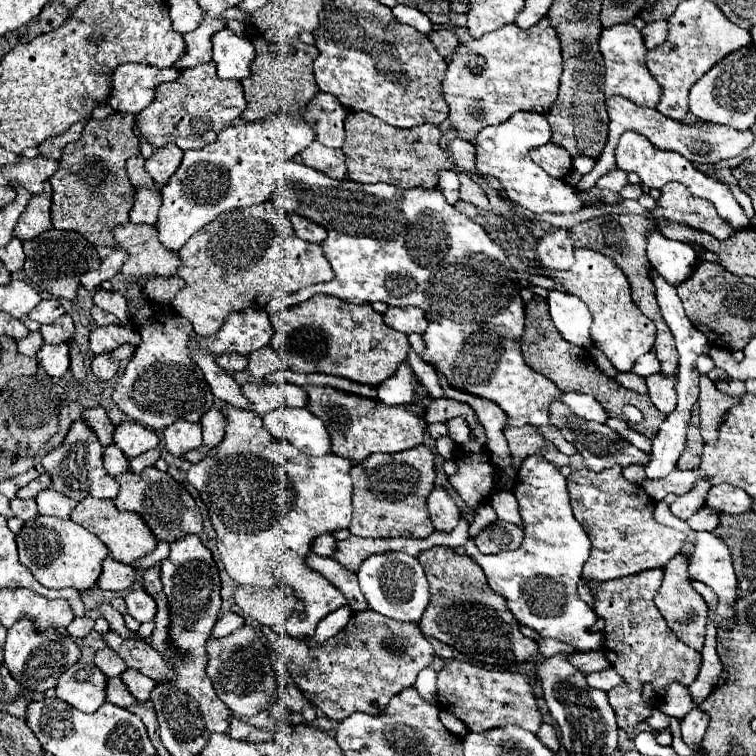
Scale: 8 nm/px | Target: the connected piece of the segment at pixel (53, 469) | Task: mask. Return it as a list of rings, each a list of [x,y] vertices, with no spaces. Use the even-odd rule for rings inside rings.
[[[80,418],[72,424],[66,440],[62,442],[62,446],[58,446],[56,450],[48,452],[42,458],[42,466],[46,468],[46,472],[52,476],[52,488],[56,492],[62,492],[74,500],[84,500],[86,496],[92,498],[110,498],[114,500],[118,494],[118,482],[114,476],[110,476],[104,470],[104,448],[98,440],[98,436],[94,434],[94,430],[90,430],[90,426]]]

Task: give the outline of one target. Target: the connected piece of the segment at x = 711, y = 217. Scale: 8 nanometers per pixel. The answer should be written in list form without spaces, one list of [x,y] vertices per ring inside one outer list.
[[[668,182],[666,186],[662,186],[656,208],[650,210],[648,216],[652,220],[678,222],[688,228],[708,232],[718,240],[732,236],[732,230],[726,226],[726,222],[718,218],[714,204],[690,194],[690,190],[686,190],[686,186],[678,182]]]

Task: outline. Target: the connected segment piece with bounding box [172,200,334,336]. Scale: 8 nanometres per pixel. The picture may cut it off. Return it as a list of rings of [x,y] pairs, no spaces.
[[[268,200],[268,202],[262,202],[262,204],[256,204],[256,206],[250,206],[250,208],[242,208],[242,210],[232,210],[232,212],[220,214],[214,222],[210,222],[210,226],[204,226],[198,234],[194,234],[194,238],[190,238],[190,240],[186,242],[186,246],[182,246],[182,260],[184,260],[184,266],[180,268],[178,276],[186,282],[186,286],[184,286],[182,290],[178,290],[178,294],[174,296],[172,306],[174,306],[182,316],[186,316],[186,318],[194,324],[194,330],[196,330],[198,334],[202,334],[202,336],[210,336],[210,334],[218,332],[220,326],[222,326],[222,320],[224,320],[230,312],[242,312],[242,310],[248,310],[248,308],[262,308],[262,306],[264,306],[262,298],[266,298],[266,300],[268,300],[268,298],[278,298],[278,296],[282,296],[282,294],[292,294],[292,292],[298,292],[298,290],[308,288],[308,286],[314,286],[314,284],[330,282],[330,280],[334,278],[334,272],[332,272],[328,260],[324,258],[322,248],[320,248],[318,244],[310,244],[310,242],[298,238],[298,236],[294,234],[292,226],[290,226],[290,218],[288,218],[282,210],[278,210],[278,206],[274,206],[274,202],[270,202],[270,200]]]

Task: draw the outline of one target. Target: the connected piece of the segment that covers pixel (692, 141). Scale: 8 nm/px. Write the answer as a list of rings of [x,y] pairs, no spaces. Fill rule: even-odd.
[[[612,98],[606,102],[608,106],[608,114],[610,114],[610,134],[608,134],[608,142],[600,154],[598,164],[594,166],[594,170],[586,176],[582,176],[582,180],[578,182],[580,190],[588,190],[588,184],[596,184],[596,180],[600,176],[604,176],[606,172],[614,170],[616,165],[615,148],[618,144],[620,134],[626,130],[636,130],[640,134],[644,134],[656,148],[660,150],[672,150],[682,154],[686,160],[694,162],[694,164],[702,164],[702,162],[718,162],[724,158],[734,158],[738,156],[744,148],[748,148],[754,140],[754,132],[746,130],[746,132],[738,132],[734,128],[726,128],[726,126],[718,126],[718,124],[708,124],[708,122],[696,122],[696,124],[684,124],[684,122],[676,122],[670,120],[666,116],[662,116],[658,110],[654,108],[644,108],[644,106],[636,106],[634,102],[626,100],[626,98]]]

